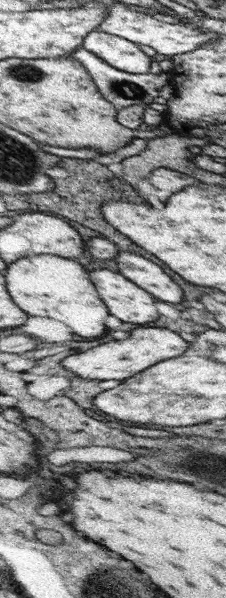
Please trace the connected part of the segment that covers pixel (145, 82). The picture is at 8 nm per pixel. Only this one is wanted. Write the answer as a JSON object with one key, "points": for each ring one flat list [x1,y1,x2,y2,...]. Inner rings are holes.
{"points":[[81,48,75,49,69,54,70,58,78,60,86,70,92,75,93,82,99,88,100,93,104,95,109,102,113,103,113,106,117,110,122,108,133,106,136,104,151,104,154,102,157,96,160,96,159,90,163,86,171,84,171,75,169,73,161,72,159,75,153,75,152,73,130,73,129,71,121,70,113,65,105,62,100,56,93,51]]}

